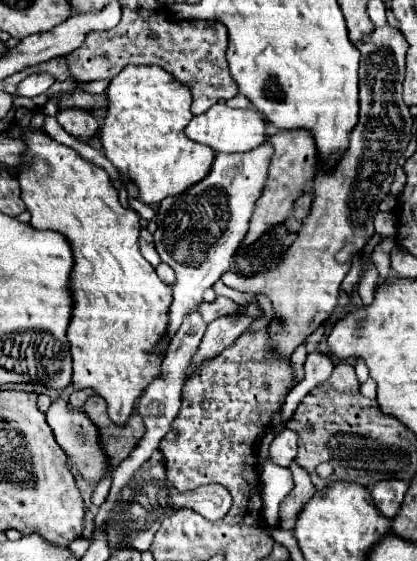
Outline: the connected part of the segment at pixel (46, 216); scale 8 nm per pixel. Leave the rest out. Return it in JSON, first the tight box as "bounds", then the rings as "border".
{"bounds":[21,130,173,426],"border":[[[43,130],[27,132],[27,162],[29,168],[21,170],[21,198],[31,212],[31,226],[37,230],[61,232],[75,254],[75,268],[71,274],[73,290],[73,318],[67,330],[73,356],[73,388],[91,388],[107,402],[107,414],[117,426],[125,426],[141,392],[161,376],[161,362],[165,352],[153,354],[167,332],[167,312],[173,302],[171,286],[161,282],[155,268],[139,252],[139,214],[131,208],[123,208],[117,198],[117,190],[111,186],[107,172],[87,160],[83,160],[73,148],[67,148],[51,140]]]}

